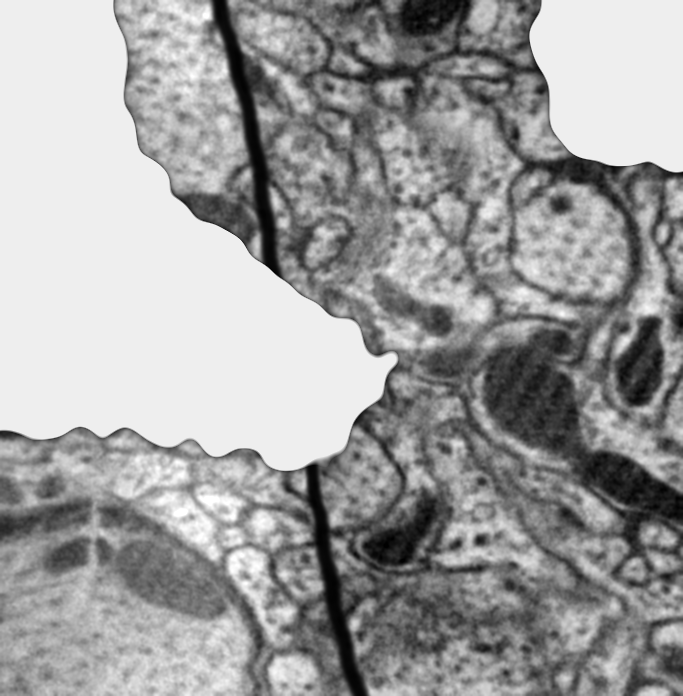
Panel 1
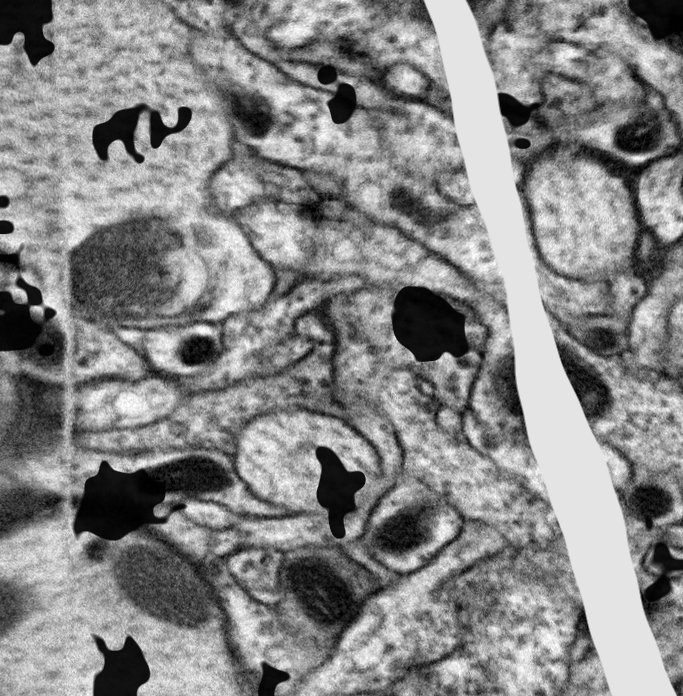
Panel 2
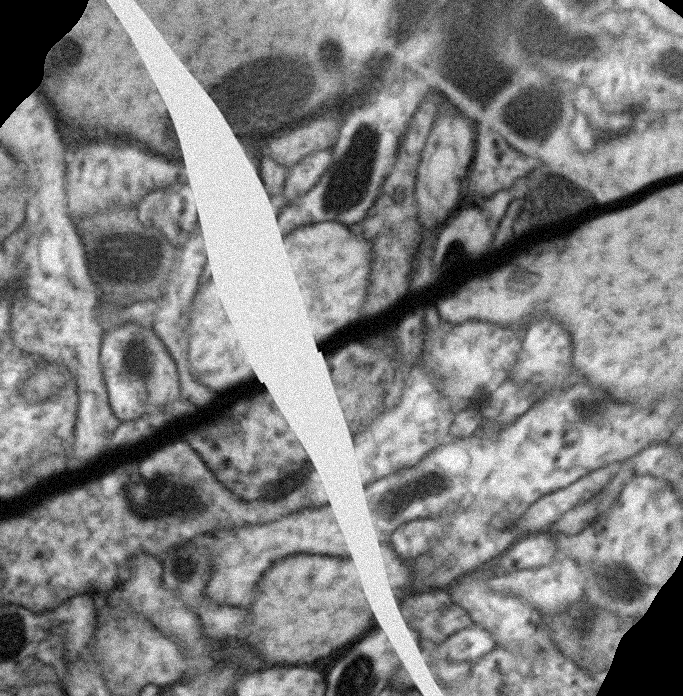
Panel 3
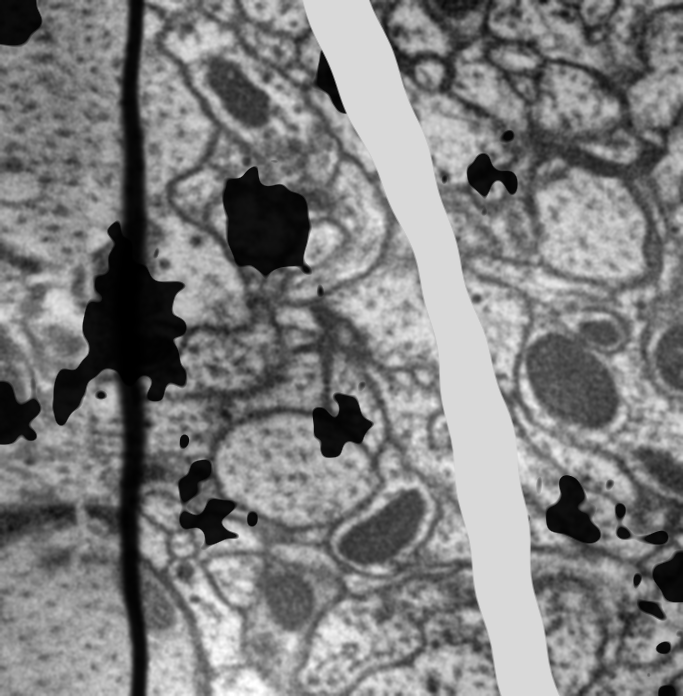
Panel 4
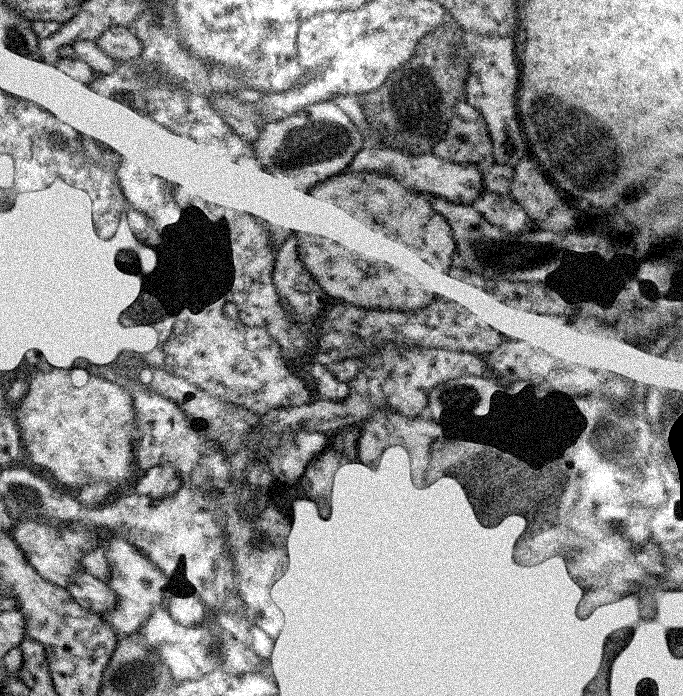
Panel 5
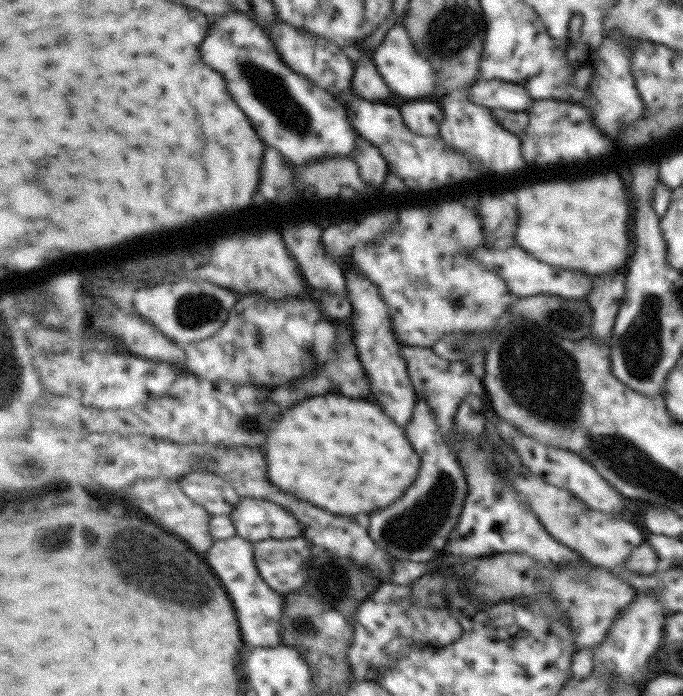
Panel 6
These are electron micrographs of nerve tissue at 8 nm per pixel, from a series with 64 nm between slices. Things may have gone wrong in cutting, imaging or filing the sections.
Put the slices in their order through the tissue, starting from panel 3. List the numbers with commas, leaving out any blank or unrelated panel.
3, 2, 5, 4, 6, 1

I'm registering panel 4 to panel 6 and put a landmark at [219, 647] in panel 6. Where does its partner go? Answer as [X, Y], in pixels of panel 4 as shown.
[174, 667]

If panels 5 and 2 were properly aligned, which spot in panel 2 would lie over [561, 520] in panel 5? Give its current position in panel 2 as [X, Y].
[66, 257]

